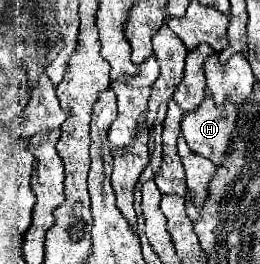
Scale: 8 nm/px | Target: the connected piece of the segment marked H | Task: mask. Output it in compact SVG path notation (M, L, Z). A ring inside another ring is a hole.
M207 95L203 105L195 113L185 113L181 121L181 131L193 153L213 161L221 167L229 155L231 133L235 129L237 109L231 101L225 101L223 111Z

